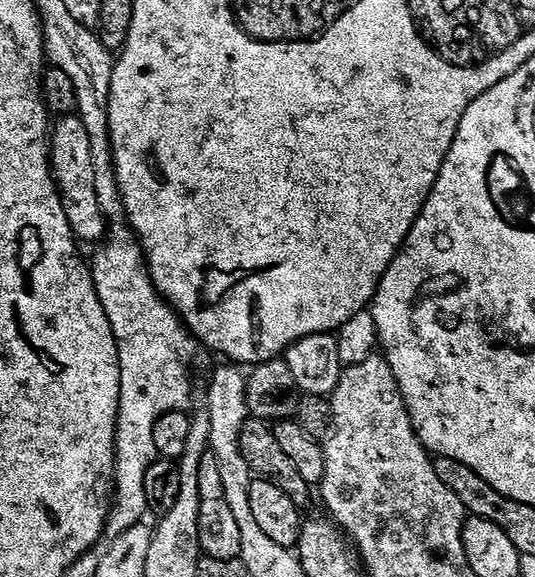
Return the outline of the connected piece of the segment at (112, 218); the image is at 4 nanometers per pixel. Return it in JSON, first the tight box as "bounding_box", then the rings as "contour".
{"bounding_box":[43,18,191,536],"contour":[[[68,18],[65,25],[67,26],[67,43],[51,43],[51,41],[44,42],[43,54],[46,62],[50,66],[61,69],[61,73],[65,73],[65,77],[69,77],[69,81],[73,87],[75,94],[75,111],[78,114],[79,120],[85,125],[85,133],[89,133],[89,149],[91,150],[91,160],[93,161],[93,189],[97,189],[97,205],[103,211],[105,216],[105,242],[102,244],[103,251],[99,251],[91,259],[91,267],[89,263],[89,282],[91,288],[95,291],[95,300],[99,302],[103,310],[103,316],[107,322],[107,329],[111,336],[111,341],[115,345],[115,360],[119,366],[119,403],[115,413],[115,466],[113,468],[113,502],[107,512],[107,526],[106,530],[112,536],[120,535],[125,529],[136,526],[140,522],[139,519],[143,515],[143,507],[145,508],[145,500],[143,497],[143,477],[145,469],[153,461],[153,452],[151,450],[151,430],[157,421],[157,417],[161,417],[167,411],[174,411],[182,408],[182,403],[186,401],[191,395],[191,383],[187,380],[187,371],[183,368],[183,363],[179,360],[179,355],[175,352],[175,347],[171,344],[171,339],[167,336],[167,330],[171,327],[172,316],[169,314],[168,308],[165,306],[162,299],[159,298],[159,292],[151,286],[144,268],[141,266],[141,252],[139,244],[135,237],[135,232],[131,230],[130,224],[127,222],[126,216],[123,214],[123,205],[119,201],[119,189],[115,185],[115,170],[111,166],[111,143],[107,137],[107,93],[109,91],[109,81],[111,80],[111,65],[113,62],[112,52],[100,42],[96,32],[90,27],[84,27],[82,23],[73,21]]]}

